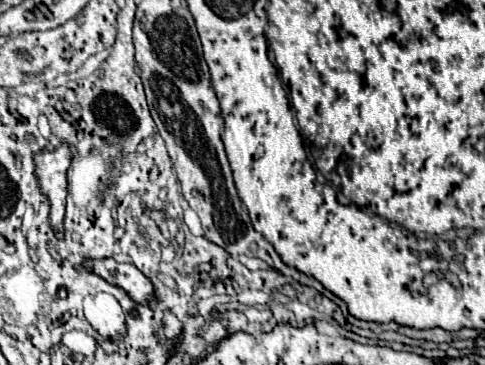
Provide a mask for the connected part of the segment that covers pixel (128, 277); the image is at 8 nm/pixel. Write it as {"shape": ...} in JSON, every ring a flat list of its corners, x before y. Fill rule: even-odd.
{"shape":[[105,258,105,260,89,260,85,262,85,268,93,270,101,278,105,278,109,284,123,288,139,304,155,302,155,288,151,280,143,272,139,272,133,264,115,262,113,258]]}

